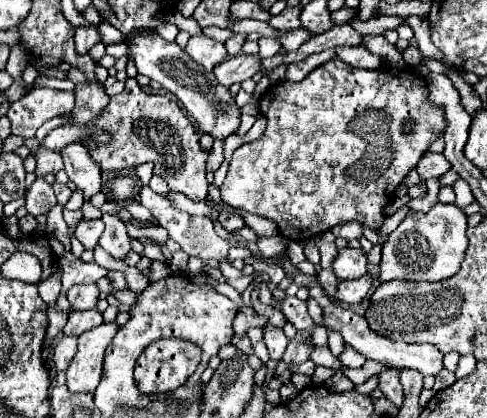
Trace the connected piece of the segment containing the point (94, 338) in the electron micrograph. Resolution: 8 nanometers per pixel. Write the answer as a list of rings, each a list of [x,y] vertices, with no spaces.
[[[108,322],[94,326],[80,334],[78,338],[78,352],[68,366],[68,380],[66,386],[72,392],[94,392],[100,376],[102,376],[102,362],[104,362],[104,352],[110,340],[116,336],[118,324]]]

